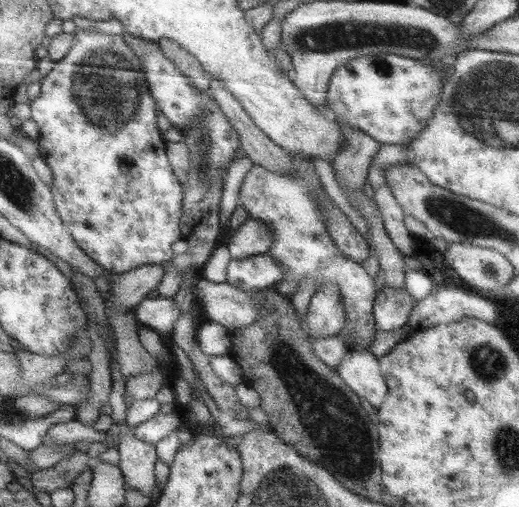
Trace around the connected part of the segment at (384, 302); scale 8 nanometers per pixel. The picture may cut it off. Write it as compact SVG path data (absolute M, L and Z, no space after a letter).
M383 288L374 303L374 317L377 330L389 332L408 324L411 311L415 308L414 299L406 290Z

